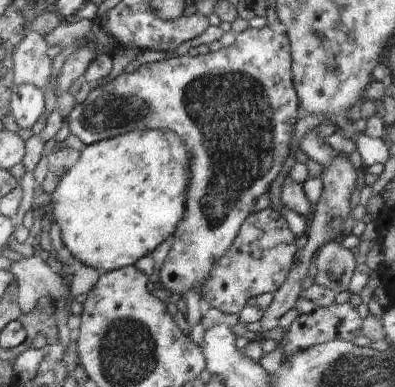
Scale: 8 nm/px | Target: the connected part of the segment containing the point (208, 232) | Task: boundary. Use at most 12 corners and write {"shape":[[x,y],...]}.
{"shape":[[289,38],[145,63],[63,117],[91,145],[165,129],[189,160],[159,272],[211,277],[290,150]]}

